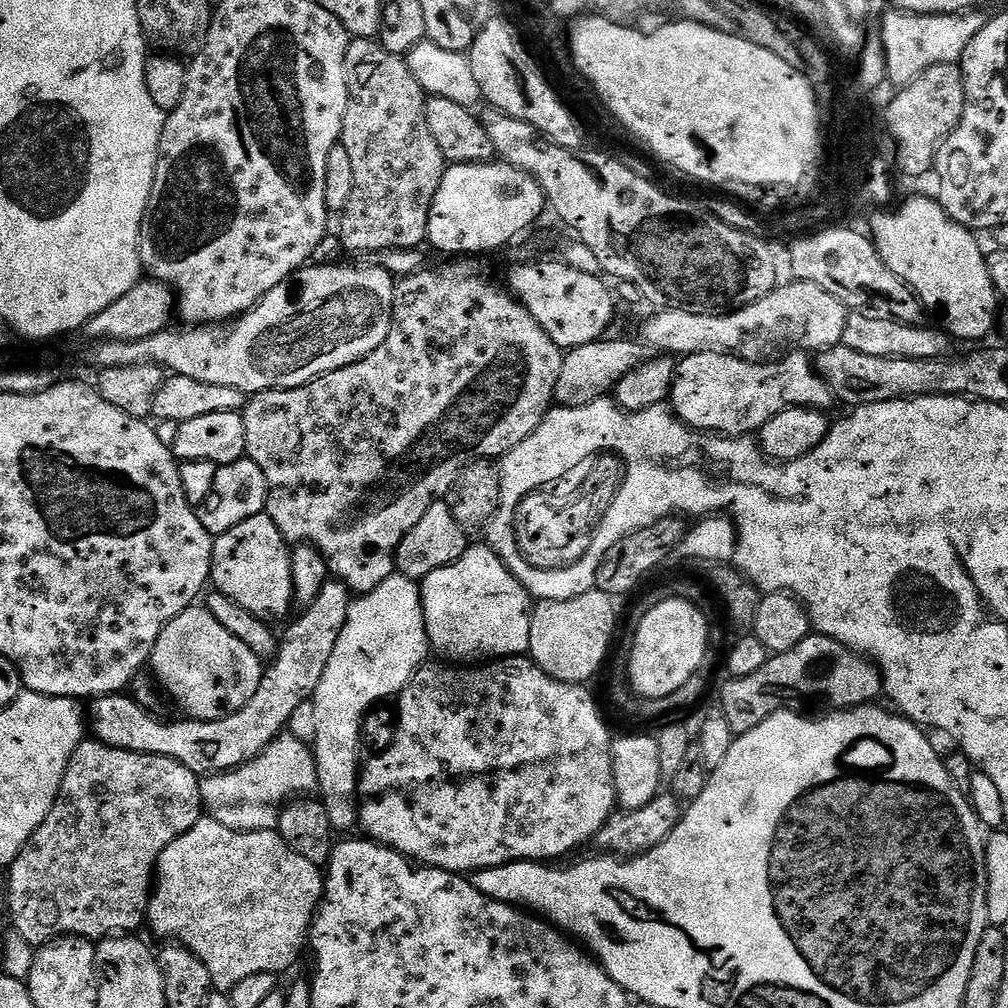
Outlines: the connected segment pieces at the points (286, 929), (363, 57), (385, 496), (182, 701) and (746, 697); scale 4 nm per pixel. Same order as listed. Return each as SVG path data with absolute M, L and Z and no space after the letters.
M202 818L194 827L186 830L186 834L182 834L182 838L170 842L170 846L166 846L166 850L162 850L156 863L156 875L152 898L148 902L146 924L149 929L152 927L158 935L165 936L163 938L165 941L183 944L185 948L198 954L198 958L202 958L202 962L206 962L206 970L210 970L213 985L219 991L227 994L232 991L234 986L238 986L238 982L243 982L254 974L262 974L263 972L283 974L299 958L300 951L303 948L305 951L312 921L324 899L324 877L325 873L317 865L306 862L306 858L302 858L302 854L294 854L294 850L290 850L290 846L286 846L279 831L239 832L238 830L230 830L230 826L222 826L222 822L217 820Z
M353 39L346 50L346 78L348 79L348 105L346 106L346 118L342 126L340 143L343 144L346 154L350 154L350 163L354 170L354 191L350 194L350 202L346 202L344 211L339 213L340 220L340 244L348 252L373 252L379 254L398 250L399 248L421 247L428 239L428 223L430 222L430 210L434 198L438 194L438 186L444 177L446 161L442 150L438 150L438 142L434 142L434 134L430 134L430 126L426 126L426 93L422 86L418 86L418 78L410 74L410 66L404 56L390 54L375 39Z
M456 258L453 264L444 264L441 268L425 267L413 276L405 276L396 285L394 310L390 334L386 342L370 354L363 356L350 366L342 366L333 372L327 372L297 388L275 388L269 392L255 393L245 403L243 410L246 426L246 456L266 474L268 479L268 507L266 514L278 526L289 545L313 544L328 559L328 571L335 579L342 581L354 594L363 594L382 586L386 578L396 572L396 551L398 542L418 526L422 514L430 510L435 500L445 499L454 486L458 474L468 464L485 458L504 456L518 442L530 438L542 422L542 418L553 407L558 386L558 373L562 370L564 352L534 322L530 310L523 308L511 291L499 288L492 280L484 277L479 259Z
M204 606L190 607L164 625L152 651L150 668L156 671L161 686L176 699L184 711L181 713L194 720L217 720L242 710L254 698L262 675L262 662L254 650L234 638Z
M819 634L808 635L794 646L794 650L769 655L762 670L746 678L728 678L725 681L718 708L737 736L754 730L754 726L775 712L812 710L808 708L839 712L879 701L884 692L884 678L869 657L850 650L834 638Z

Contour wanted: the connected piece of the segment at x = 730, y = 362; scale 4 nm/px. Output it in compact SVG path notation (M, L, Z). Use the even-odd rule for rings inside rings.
M792 350L781 360L765 359L763 362L754 360L743 360L730 352L699 352L698 354L690 354L683 357L676 365L676 376L673 378L672 393L670 397L670 407L675 412L676 417L686 425L687 428L694 428L698 432L706 432L709 434L719 434L721 436L730 436L733 438L748 438L753 434L759 433L762 426L766 426L766 422L770 422L770 418L774 418L774 414L782 414L782 410L787 408L818 408L828 410L828 407L834 404L834 397L830 386L826 386L826 382L816 372L815 363L810 359L809 353L803 350Z

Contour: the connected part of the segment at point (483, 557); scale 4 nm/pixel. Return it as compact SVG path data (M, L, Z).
M473 543L458 562L434 570L419 586L428 643L437 657L448 662L491 662L527 653L533 598L487 543Z

